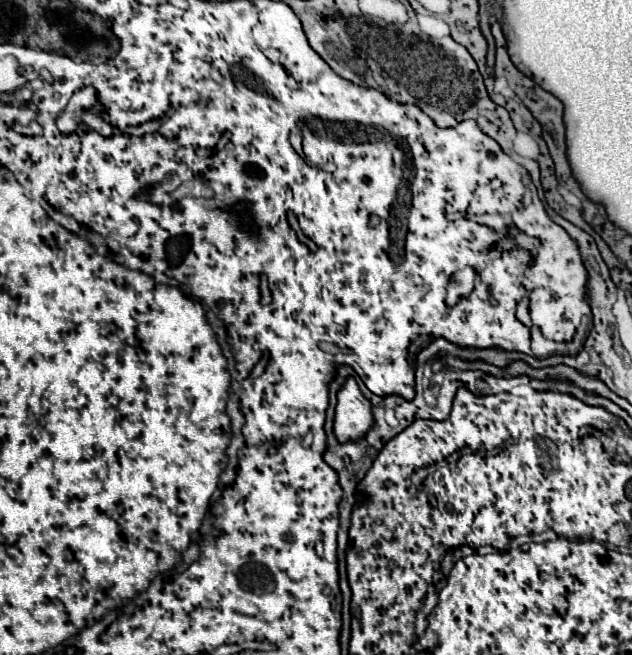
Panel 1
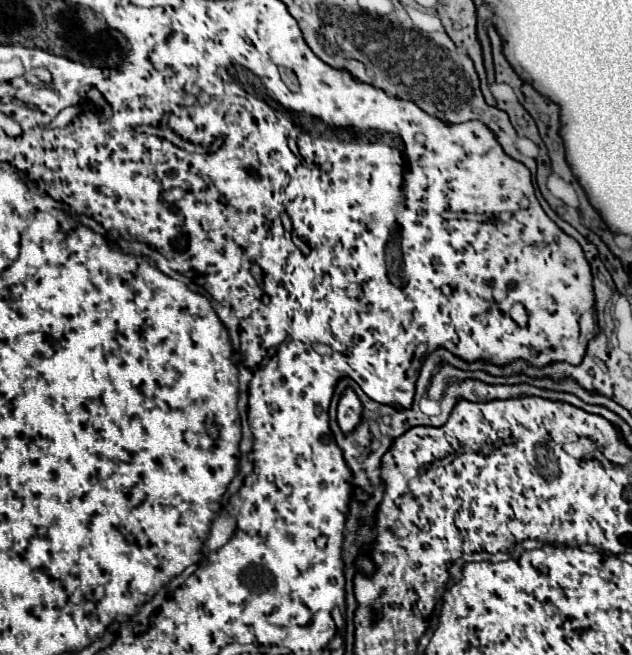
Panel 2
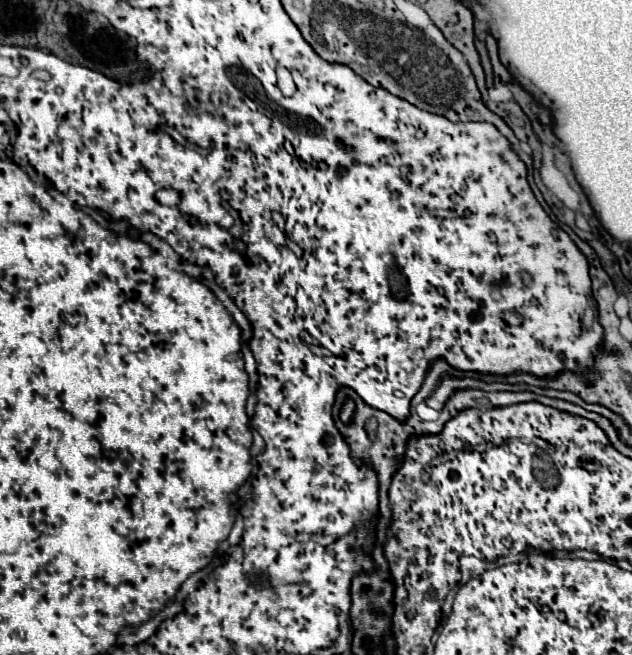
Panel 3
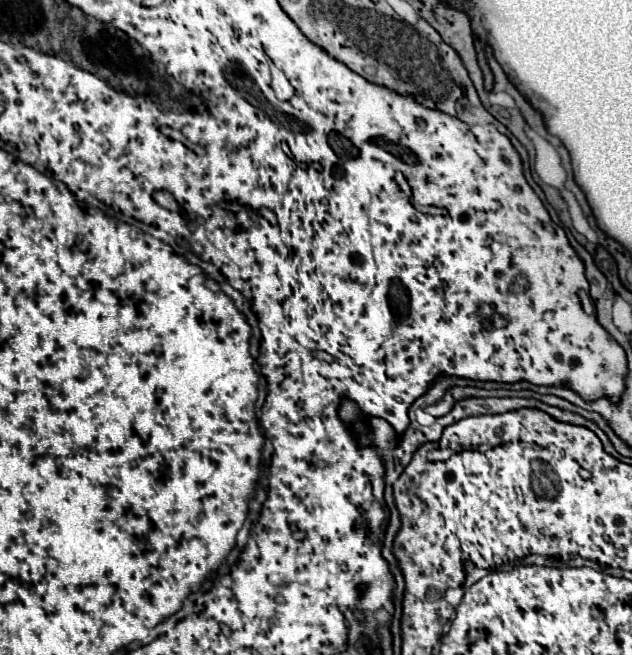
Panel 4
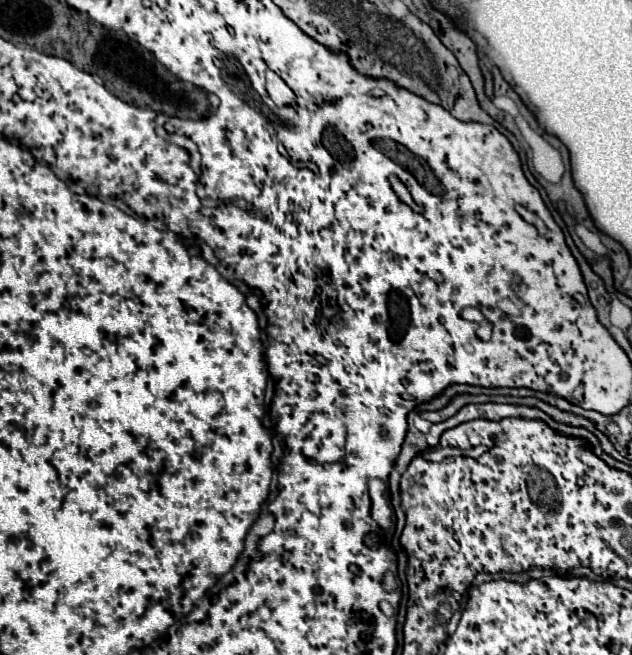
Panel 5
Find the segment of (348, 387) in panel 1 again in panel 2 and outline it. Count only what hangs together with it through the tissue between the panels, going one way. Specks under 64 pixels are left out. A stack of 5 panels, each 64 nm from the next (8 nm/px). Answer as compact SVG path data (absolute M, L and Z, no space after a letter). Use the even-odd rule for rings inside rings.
M352 388L346 389L337 407L337 422L340 430L352 432L352 428L360 424L360 412L362 412L362 402L358 400L356 392Z

